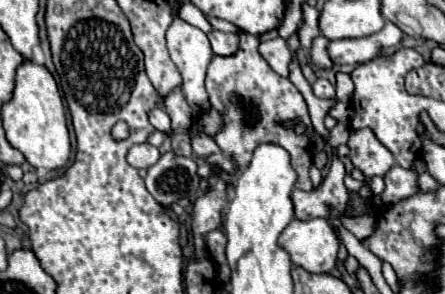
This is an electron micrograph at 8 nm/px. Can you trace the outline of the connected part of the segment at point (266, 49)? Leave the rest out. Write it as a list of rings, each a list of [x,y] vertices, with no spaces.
[[[284,39],[264,41],[260,45],[260,55],[268,61],[268,65],[282,77],[288,77],[288,63],[290,63],[290,51],[286,47]]]

